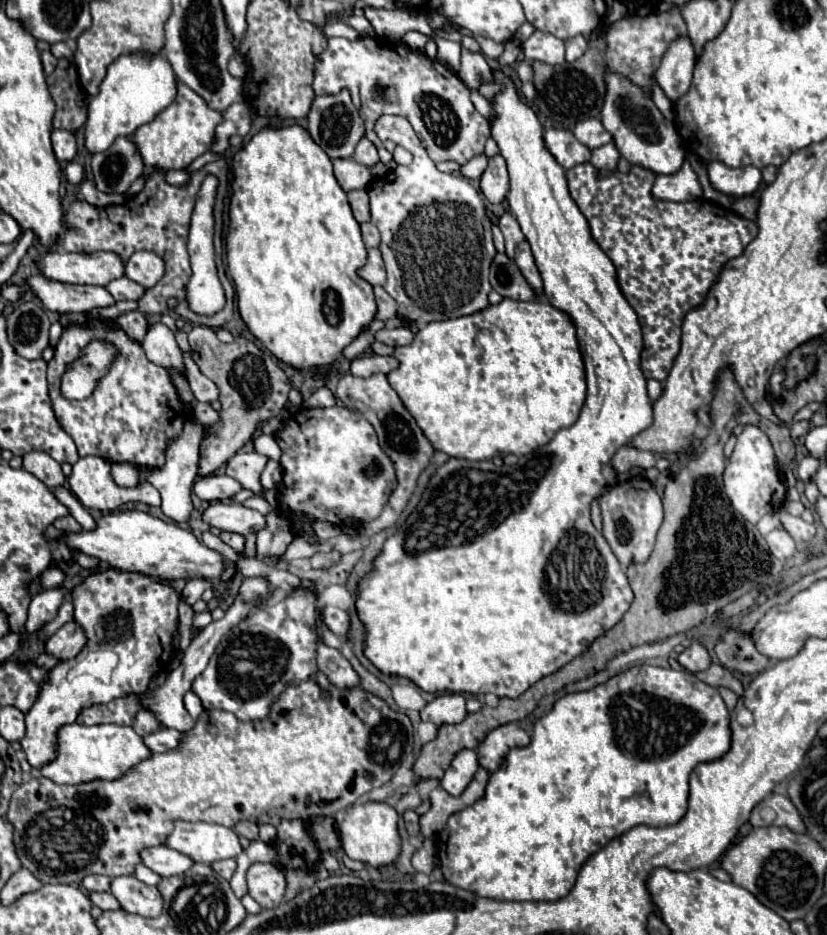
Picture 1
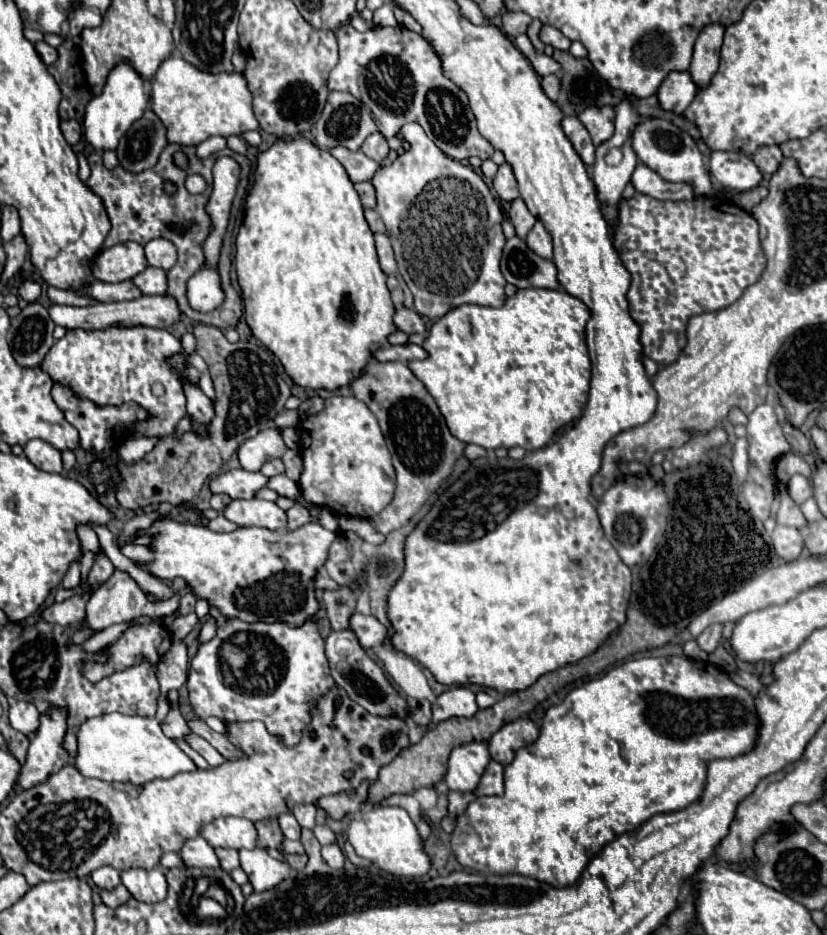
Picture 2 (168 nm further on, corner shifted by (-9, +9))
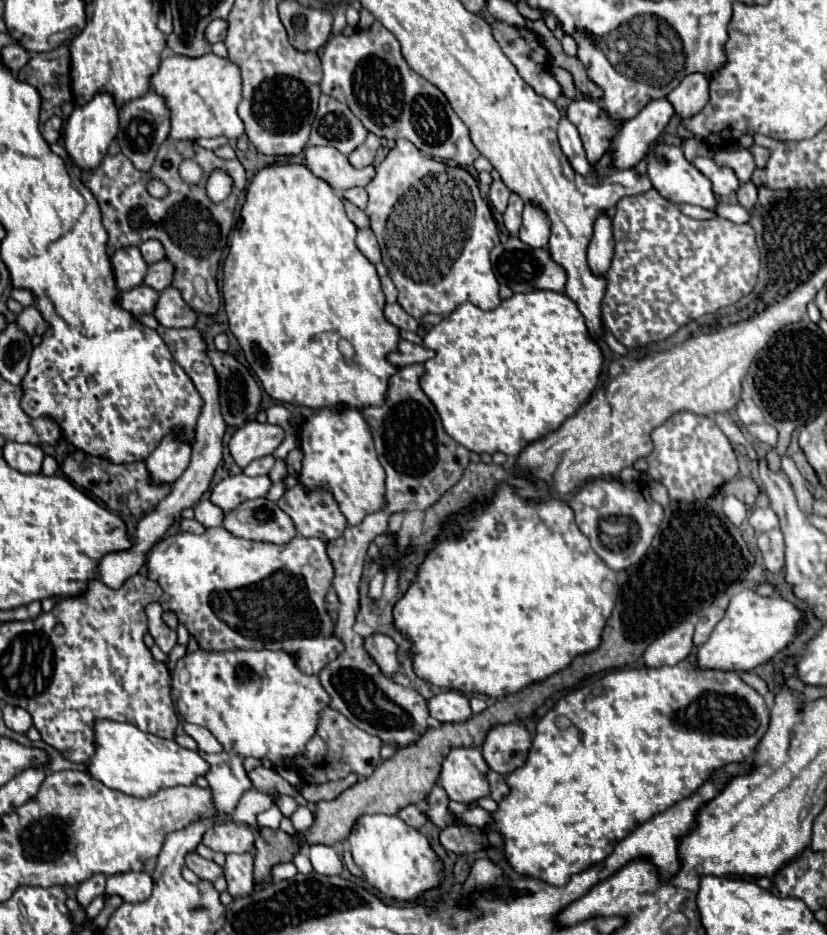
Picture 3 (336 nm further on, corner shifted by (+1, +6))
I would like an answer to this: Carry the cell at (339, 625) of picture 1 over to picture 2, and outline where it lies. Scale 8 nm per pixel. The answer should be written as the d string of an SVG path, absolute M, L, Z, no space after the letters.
M353 614L349 620L349 626L357 634L361 646L365 646L365 648L377 648L387 638L387 628L373 616Z

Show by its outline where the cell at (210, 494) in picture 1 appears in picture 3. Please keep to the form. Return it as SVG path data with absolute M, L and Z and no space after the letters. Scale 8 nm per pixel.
M239 473L239 475L227 477L221 483L217 483L211 491L211 501L227 513L247 499L265 497L269 487L271 487L269 477L247 477Z

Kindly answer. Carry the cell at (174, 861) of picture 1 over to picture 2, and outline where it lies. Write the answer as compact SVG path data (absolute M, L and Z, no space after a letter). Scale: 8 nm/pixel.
M197 836L195 840L187 840L187 844L183 844L179 854L187 866L195 866L195 868L217 868L219 866L213 846L203 836Z

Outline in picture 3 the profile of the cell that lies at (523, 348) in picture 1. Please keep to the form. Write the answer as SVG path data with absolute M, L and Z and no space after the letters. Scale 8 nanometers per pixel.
M531 291L531 293L515 293L511 299L505 299L495 311L481 311L479 307L475 307L473 303L463 303L459 305L453 313L449 313L447 317L441 319L441 323L433 325L427 335L423 337L423 347L427 349L433 349L435 351L435 357L425 361L423 367L425 367L425 373L423 377L419 379L421 383L421 389L423 393L433 401L441 421L443 421L443 427L447 431L449 437L453 437L457 443L461 443L463 447L467 447L469 451L475 451L475 453L489 453L493 455L495 451L501 451L505 455L511 455L511 457L517 457L529 443L541 439L543 435L555 431L557 427L561 427L561 423L569 417L573 417L577 413L577 409L581 405L587 403L587 399L591 397L595 385L597 385L597 377L599 377L599 371L601 371L601 363L603 363L603 357L601 357L601 349L599 345L589 337L587 333L587 325L585 325L585 317L579 313L577 305L563 293L555 293L555 291Z

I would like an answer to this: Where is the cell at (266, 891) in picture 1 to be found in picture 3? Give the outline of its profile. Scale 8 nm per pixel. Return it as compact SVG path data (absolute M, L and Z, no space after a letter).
M251 853L241 855L227 855L225 863L225 879L229 883L229 893L233 897L245 897L253 891L255 879L253 879L253 857Z

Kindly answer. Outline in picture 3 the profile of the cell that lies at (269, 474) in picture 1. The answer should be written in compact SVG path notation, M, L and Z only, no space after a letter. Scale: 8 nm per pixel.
M267 455L267 457L255 459L253 463L249 463L249 465L247 465L245 469L243 469L243 473L245 473L245 475L249 475L249 477L257 477L257 475L267 475L267 473L271 471L273 463L275 463L275 459L273 459L271 455Z

